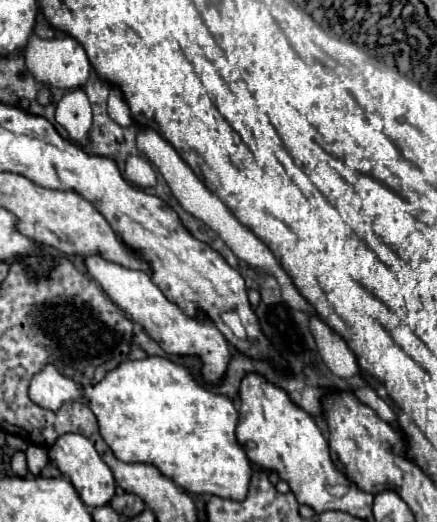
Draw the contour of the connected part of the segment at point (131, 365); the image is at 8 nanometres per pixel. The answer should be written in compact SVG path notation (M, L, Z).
M146 357L142 361L122 361L116 369L108 371L104 379L96 385L82 385L58 371L56 365L48 363L40 373L36 373L30 381L28 389L30 399L42 409L58 411L64 403L80 401L92 409L98 419L100 435L114 451L114 457L124 463L146 463L156 467L164 477L172 479L178 487L188 493L200 495L216 495L224 499L242 501L248 491L248 481L252 475L252 467L246 459L244 449L236 443L236 423L238 411L230 397L216 395L212 389L204 387L194 375L178 363L172 363L164 357Z

